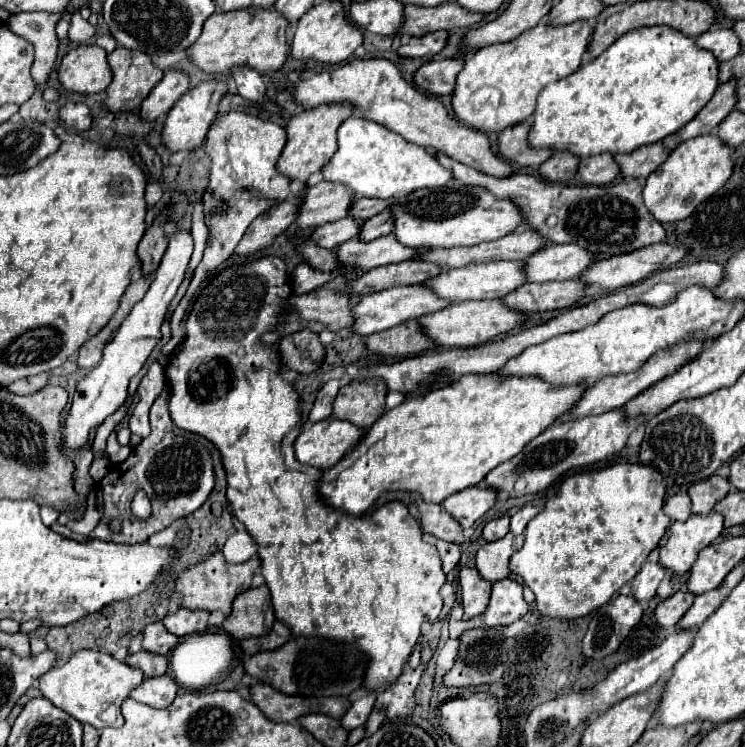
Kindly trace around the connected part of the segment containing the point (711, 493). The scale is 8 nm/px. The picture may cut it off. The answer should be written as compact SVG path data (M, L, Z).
M713 475L707 481L695 483L689 487L689 497L691 497L691 511L695 515L705 515L709 511L713 511L713 505L723 499L729 493L729 481L725 477Z

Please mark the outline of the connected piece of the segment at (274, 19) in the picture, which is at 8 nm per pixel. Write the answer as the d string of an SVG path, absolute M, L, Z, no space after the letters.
M249 7L227 13L213 13L205 25L201 37L189 47L189 57L195 65L199 65L205 73L229 75L231 65L249 65L261 75L271 69L281 69L289 55L289 43L285 31L289 21L275 7Z

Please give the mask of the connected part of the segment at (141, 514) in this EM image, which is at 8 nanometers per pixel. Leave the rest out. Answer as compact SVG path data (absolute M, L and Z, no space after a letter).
M139 489L137 495L135 495L135 499L133 499L133 503L131 503L131 511L135 513L135 517L145 519L145 517L149 517L149 509L151 509L151 503L145 497L145 493Z

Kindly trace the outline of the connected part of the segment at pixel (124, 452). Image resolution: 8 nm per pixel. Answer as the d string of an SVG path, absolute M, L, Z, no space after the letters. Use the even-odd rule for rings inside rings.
M111 433L109 435L109 439L107 439L107 455L109 455L109 459L117 465L117 463L121 463L121 461L125 461L127 457L129 457L129 453L131 453L131 447L121 447L119 443L117 443L117 433Z

